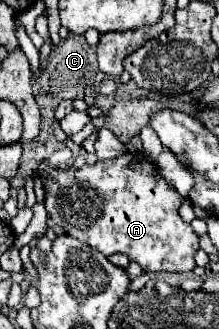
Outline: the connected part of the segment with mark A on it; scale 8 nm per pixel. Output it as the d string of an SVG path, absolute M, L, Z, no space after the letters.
M123 154L113 160L81 168L55 168L49 174L33 172L45 190L45 210L65 234L111 256L121 252L145 272L191 272L199 236L179 216L183 196L165 182L157 166L143 154Z

